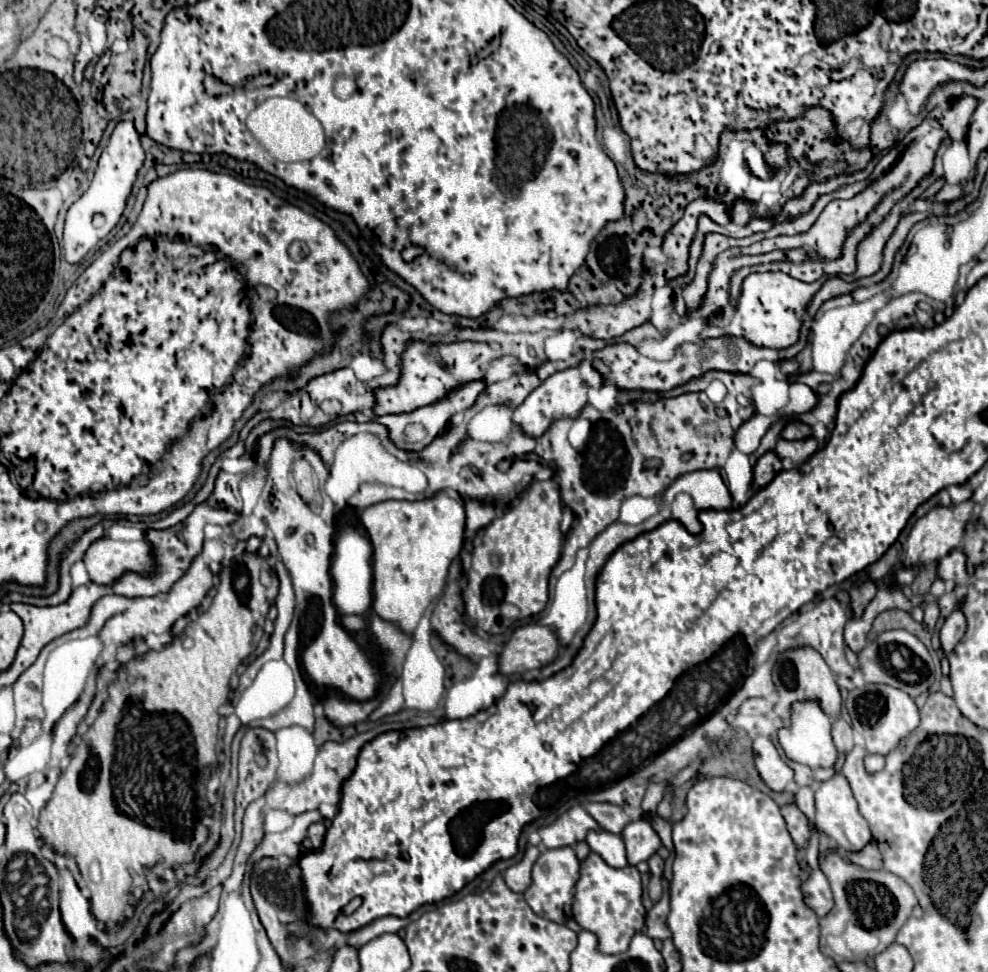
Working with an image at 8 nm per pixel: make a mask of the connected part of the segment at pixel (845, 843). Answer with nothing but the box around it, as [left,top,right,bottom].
[816,773,872,851]

